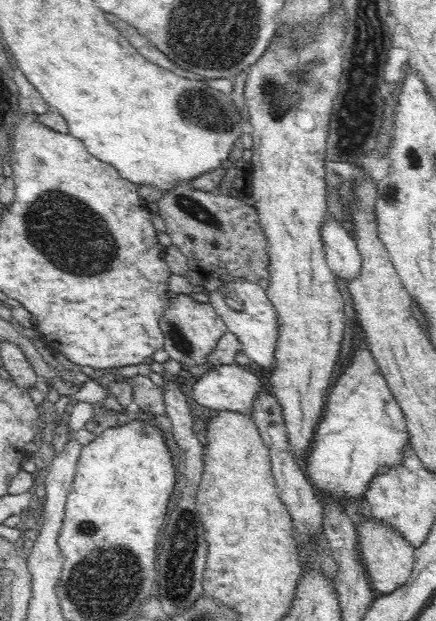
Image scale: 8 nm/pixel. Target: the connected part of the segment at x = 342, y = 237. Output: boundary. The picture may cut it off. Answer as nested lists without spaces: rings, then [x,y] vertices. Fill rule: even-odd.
[[[329,217],[321,227],[324,253],[332,273],[350,281],[362,268],[362,257],[354,237],[342,221]]]

